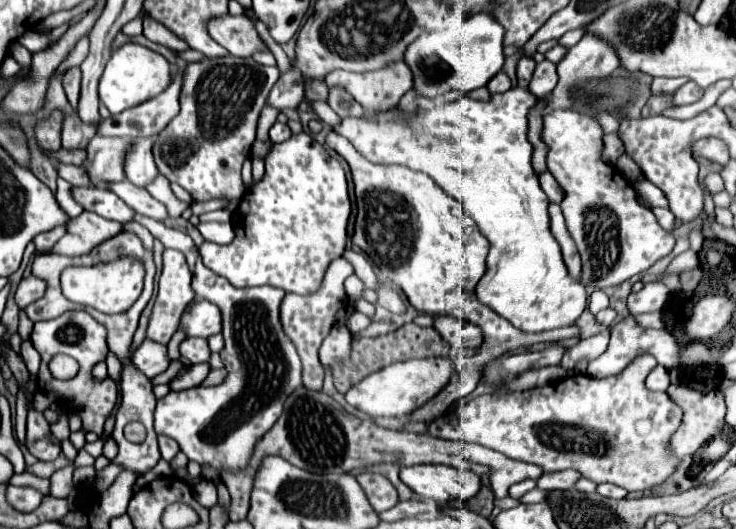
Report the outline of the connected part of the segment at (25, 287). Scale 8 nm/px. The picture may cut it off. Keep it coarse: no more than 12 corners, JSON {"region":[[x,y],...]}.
{"region":[[23,277],[15,301],[25,309],[45,291],[43,281]]}

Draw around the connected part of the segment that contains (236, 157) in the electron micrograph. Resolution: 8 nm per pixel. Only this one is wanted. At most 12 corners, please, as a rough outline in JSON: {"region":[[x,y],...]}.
{"region":[[183,65],[181,111],[155,137],[193,201],[241,199],[241,165],[277,67]]}

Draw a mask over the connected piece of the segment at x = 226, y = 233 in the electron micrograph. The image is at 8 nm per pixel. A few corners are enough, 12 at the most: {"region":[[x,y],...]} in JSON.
{"region":[[201,223],[197,229],[213,243],[233,241],[229,223]]}

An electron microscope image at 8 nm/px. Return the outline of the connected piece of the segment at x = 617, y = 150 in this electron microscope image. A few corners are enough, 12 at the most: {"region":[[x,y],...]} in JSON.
{"region":[[617,133],[603,137],[603,161],[615,165],[625,151]]}

